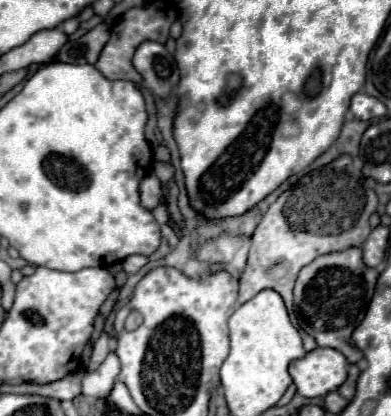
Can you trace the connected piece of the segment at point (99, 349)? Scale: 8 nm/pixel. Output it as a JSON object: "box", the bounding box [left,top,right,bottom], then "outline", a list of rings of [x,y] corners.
{"box":[87,334,111,372],"outline":[[[101,334],[101,338],[93,344],[93,354],[91,354],[91,362],[89,362],[89,366],[87,366],[87,370],[89,372],[93,372],[93,370],[97,370],[97,366],[105,360],[105,356],[109,354],[109,350],[111,350],[111,342],[109,342],[109,336],[107,334]]]}

